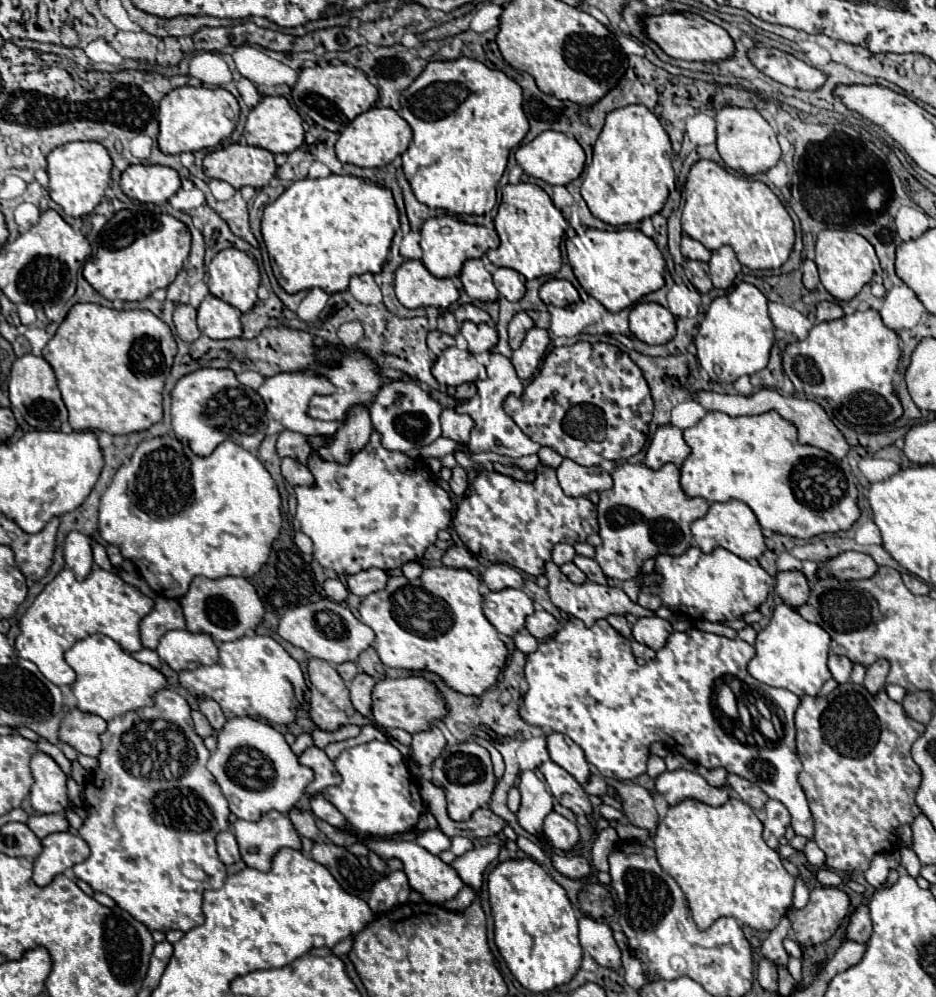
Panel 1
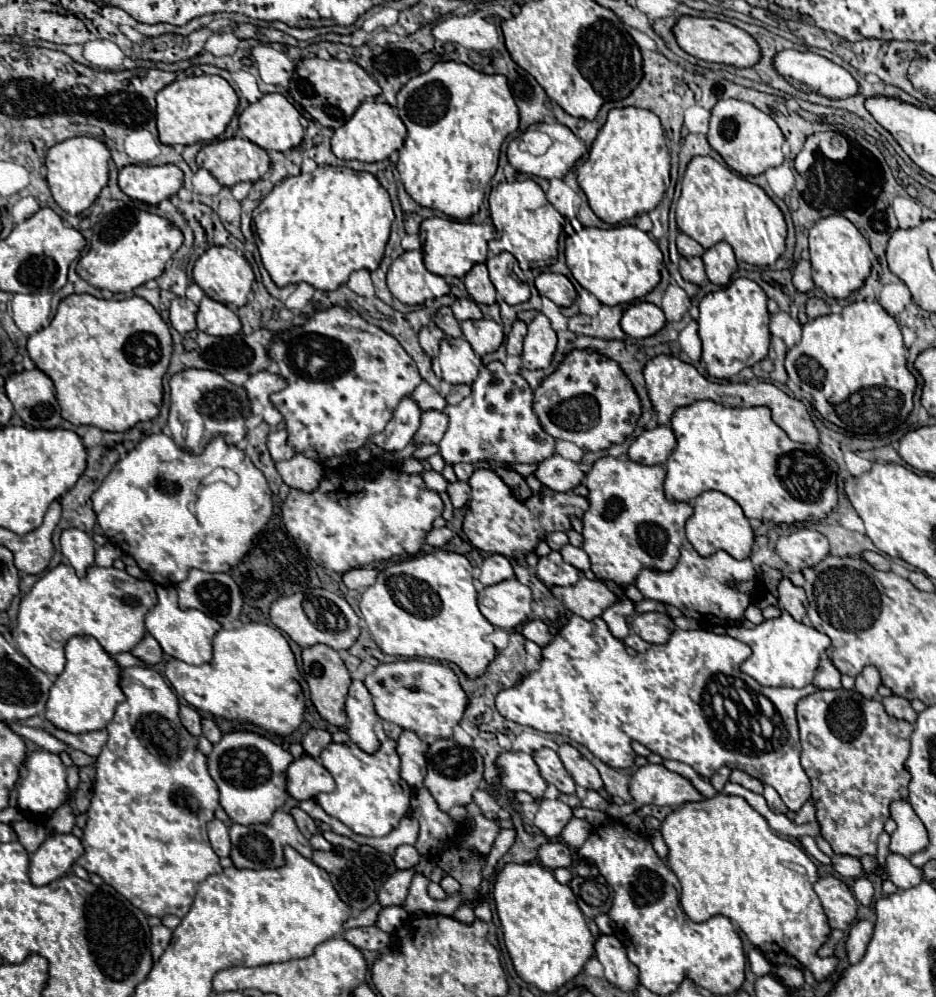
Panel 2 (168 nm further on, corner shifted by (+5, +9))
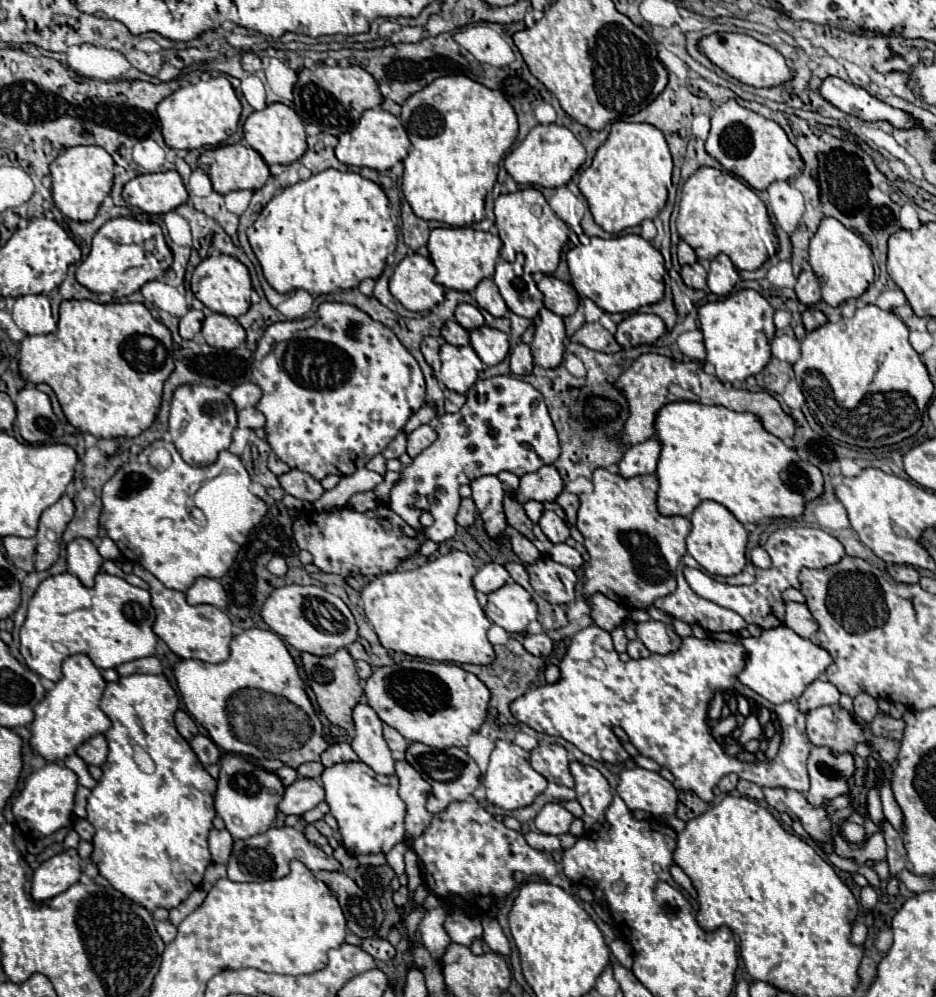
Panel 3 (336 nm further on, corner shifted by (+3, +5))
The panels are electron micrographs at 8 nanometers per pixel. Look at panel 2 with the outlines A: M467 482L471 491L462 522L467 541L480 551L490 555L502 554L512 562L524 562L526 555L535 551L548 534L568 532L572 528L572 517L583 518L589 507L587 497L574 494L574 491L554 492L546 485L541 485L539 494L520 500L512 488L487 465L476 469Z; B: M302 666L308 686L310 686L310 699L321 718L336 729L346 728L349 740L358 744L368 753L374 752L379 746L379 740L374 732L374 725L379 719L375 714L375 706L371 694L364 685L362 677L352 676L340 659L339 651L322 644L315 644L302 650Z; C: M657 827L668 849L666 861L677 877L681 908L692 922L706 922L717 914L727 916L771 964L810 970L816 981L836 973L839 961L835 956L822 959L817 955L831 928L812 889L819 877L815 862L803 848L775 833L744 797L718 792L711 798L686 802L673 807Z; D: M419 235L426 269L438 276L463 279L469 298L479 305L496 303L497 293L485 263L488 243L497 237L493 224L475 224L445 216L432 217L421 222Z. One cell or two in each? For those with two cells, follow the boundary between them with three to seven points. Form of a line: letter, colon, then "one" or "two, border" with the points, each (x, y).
A: one
B: two, border (354, 677), (349, 683), (344, 702), (346, 727)
C: one
D: two, border (484, 263), (477, 262), (463, 276), (463, 279)

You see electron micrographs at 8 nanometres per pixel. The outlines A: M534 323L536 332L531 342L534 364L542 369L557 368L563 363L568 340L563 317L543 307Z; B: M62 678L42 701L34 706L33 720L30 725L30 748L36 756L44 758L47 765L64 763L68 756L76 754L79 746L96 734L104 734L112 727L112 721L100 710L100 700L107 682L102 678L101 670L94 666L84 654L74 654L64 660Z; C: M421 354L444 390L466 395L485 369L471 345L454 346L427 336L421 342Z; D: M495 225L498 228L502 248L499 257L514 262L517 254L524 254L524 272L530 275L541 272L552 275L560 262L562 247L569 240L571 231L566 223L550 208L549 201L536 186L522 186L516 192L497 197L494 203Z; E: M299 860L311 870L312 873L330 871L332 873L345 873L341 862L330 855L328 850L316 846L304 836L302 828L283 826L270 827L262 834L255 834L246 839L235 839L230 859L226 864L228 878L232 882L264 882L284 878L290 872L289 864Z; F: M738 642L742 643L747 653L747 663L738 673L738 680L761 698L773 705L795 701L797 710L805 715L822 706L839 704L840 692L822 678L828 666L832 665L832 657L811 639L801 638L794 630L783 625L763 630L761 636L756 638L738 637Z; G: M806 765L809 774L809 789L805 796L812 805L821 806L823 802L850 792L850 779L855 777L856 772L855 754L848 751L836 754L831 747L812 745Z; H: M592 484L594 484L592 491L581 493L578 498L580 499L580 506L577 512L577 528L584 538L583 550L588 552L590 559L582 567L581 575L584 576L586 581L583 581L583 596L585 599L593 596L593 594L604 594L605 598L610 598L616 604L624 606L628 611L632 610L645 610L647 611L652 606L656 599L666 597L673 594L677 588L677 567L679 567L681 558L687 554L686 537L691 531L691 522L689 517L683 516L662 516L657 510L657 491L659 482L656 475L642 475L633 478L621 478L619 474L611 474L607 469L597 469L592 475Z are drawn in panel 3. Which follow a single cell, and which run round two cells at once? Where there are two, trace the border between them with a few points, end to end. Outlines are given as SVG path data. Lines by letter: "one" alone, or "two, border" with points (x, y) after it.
A: one
B: one
C: two, border (442, 341), (438, 351), (440, 368), (436, 374)
D: one
E: one
F: two, border (821, 678), (816, 678), (796, 701)
G: one
H: one

